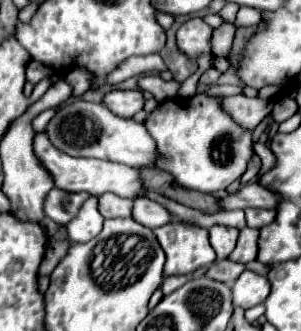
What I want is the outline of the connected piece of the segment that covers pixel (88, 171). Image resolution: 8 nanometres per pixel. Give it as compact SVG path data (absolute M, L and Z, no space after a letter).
M37 134L37 138L35 138L35 152L37 152L39 160L43 162L43 166L49 170L49 174L53 176L55 186L61 188L61 190L67 190L67 192L69 192L69 190L71 190L71 192L89 192L89 194L113 192L113 194L123 196L123 198L143 196L143 192L145 192L137 168L123 166L123 164L115 164L115 162L107 162L107 160L67 156L65 152L57 150L57 148L49 142L49 138L47 138L45 134Z

